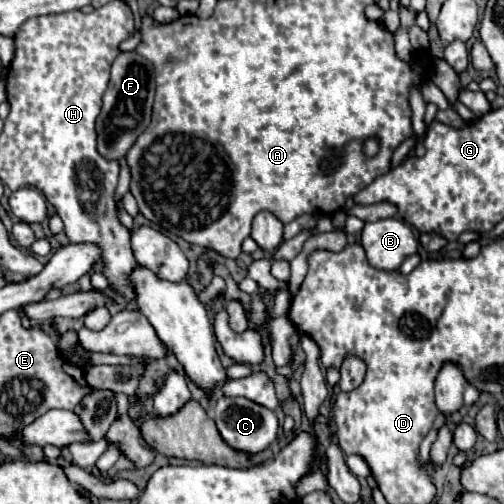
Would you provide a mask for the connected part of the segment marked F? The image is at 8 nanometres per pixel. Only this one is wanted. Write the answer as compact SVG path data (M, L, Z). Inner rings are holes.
M136 52L118 54L112 62L110 84L104 92L102 112L96 118L96 148L106 160L120 160L136 138L148 128L154 102L154 66Z

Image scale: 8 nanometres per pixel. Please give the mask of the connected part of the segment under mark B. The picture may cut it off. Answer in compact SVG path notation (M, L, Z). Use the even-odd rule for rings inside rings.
M398 218L368 222L362 230L360 244L368 264L380 270L398 270L400 264L418 252L418 240L408 224Z

